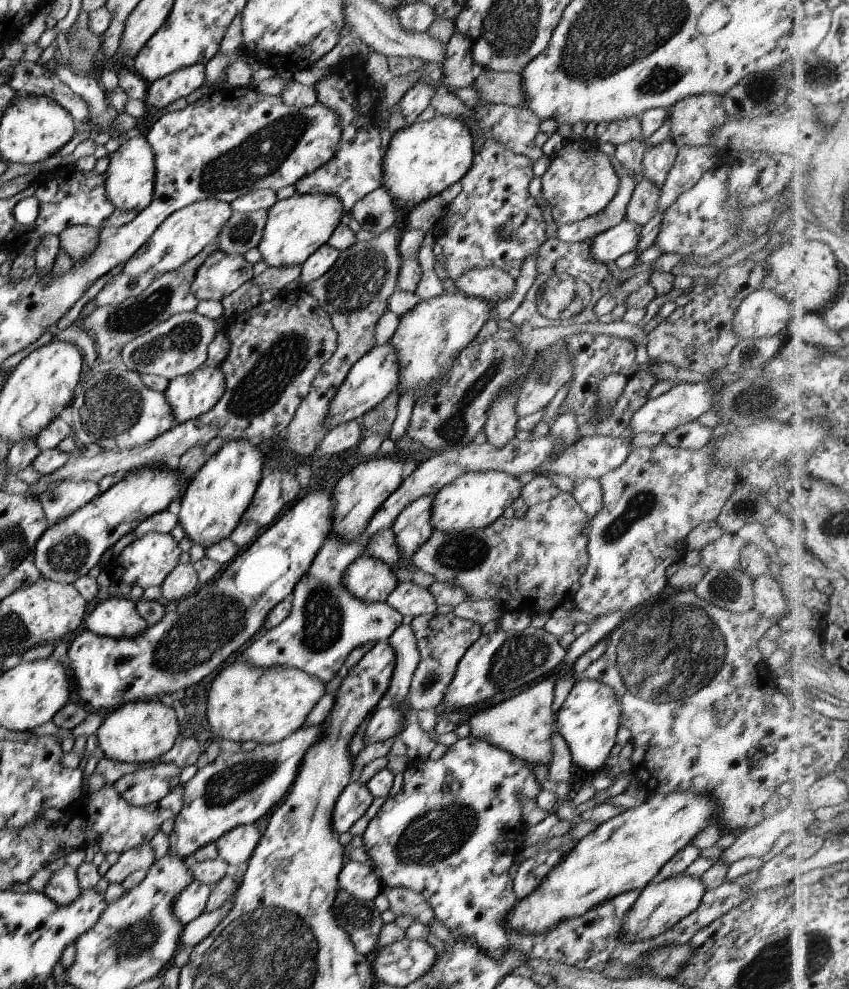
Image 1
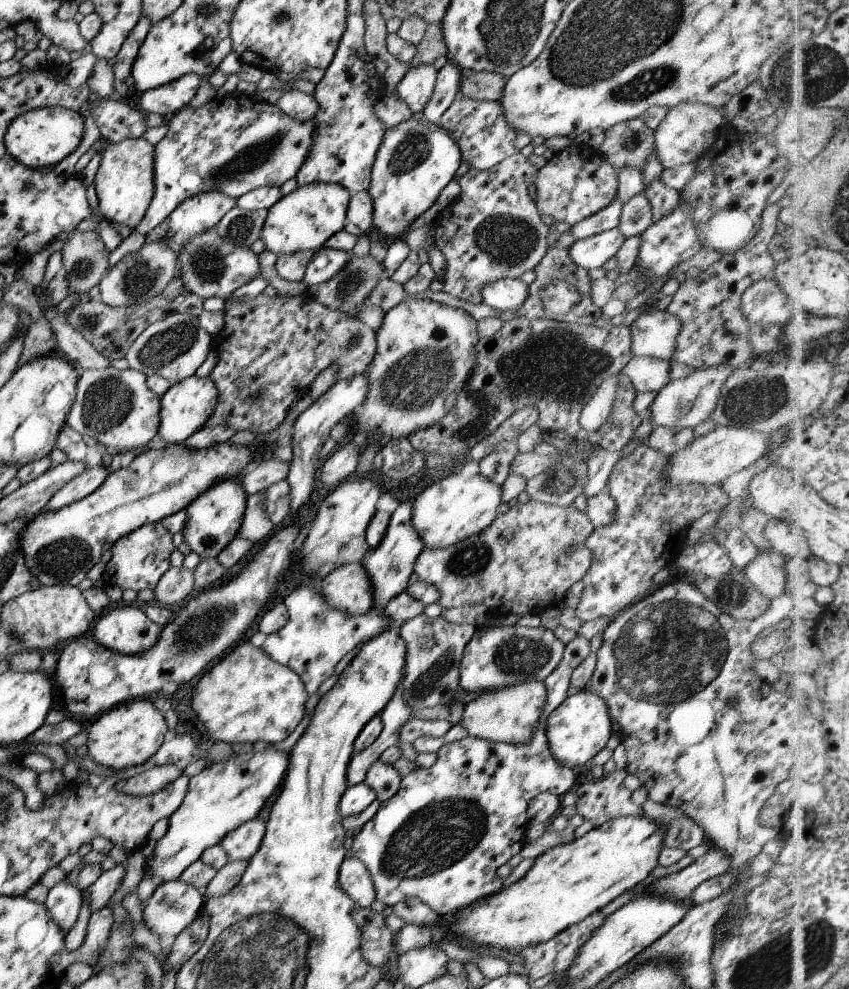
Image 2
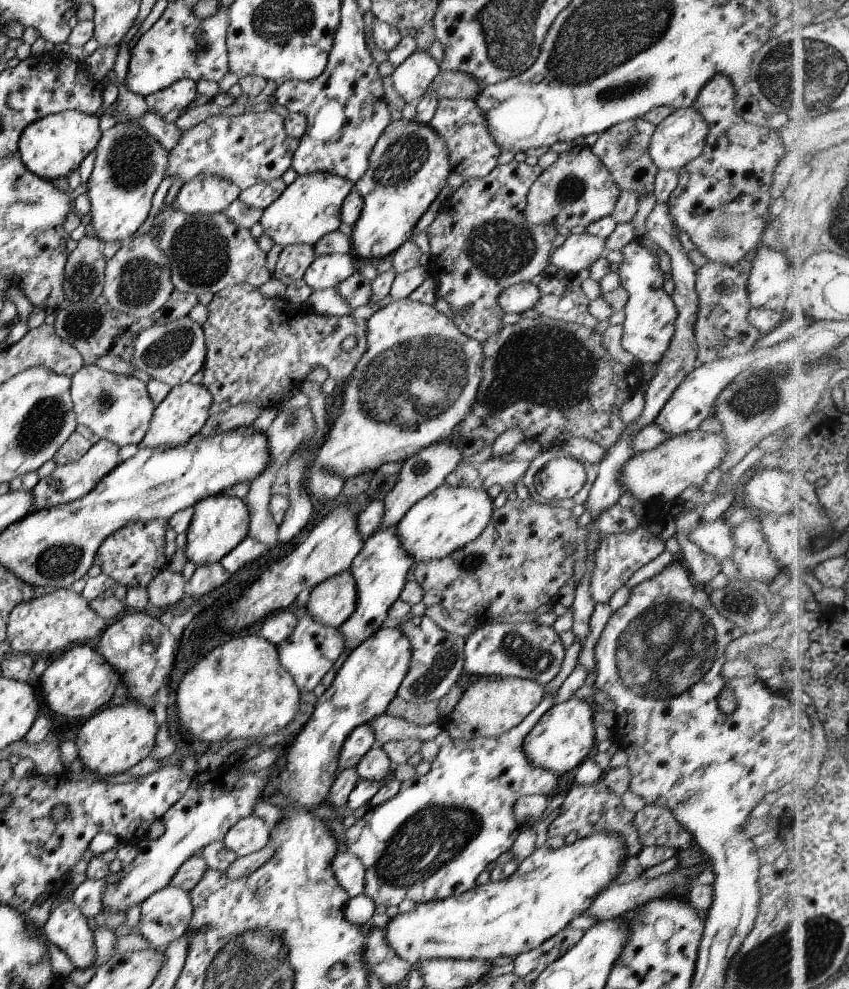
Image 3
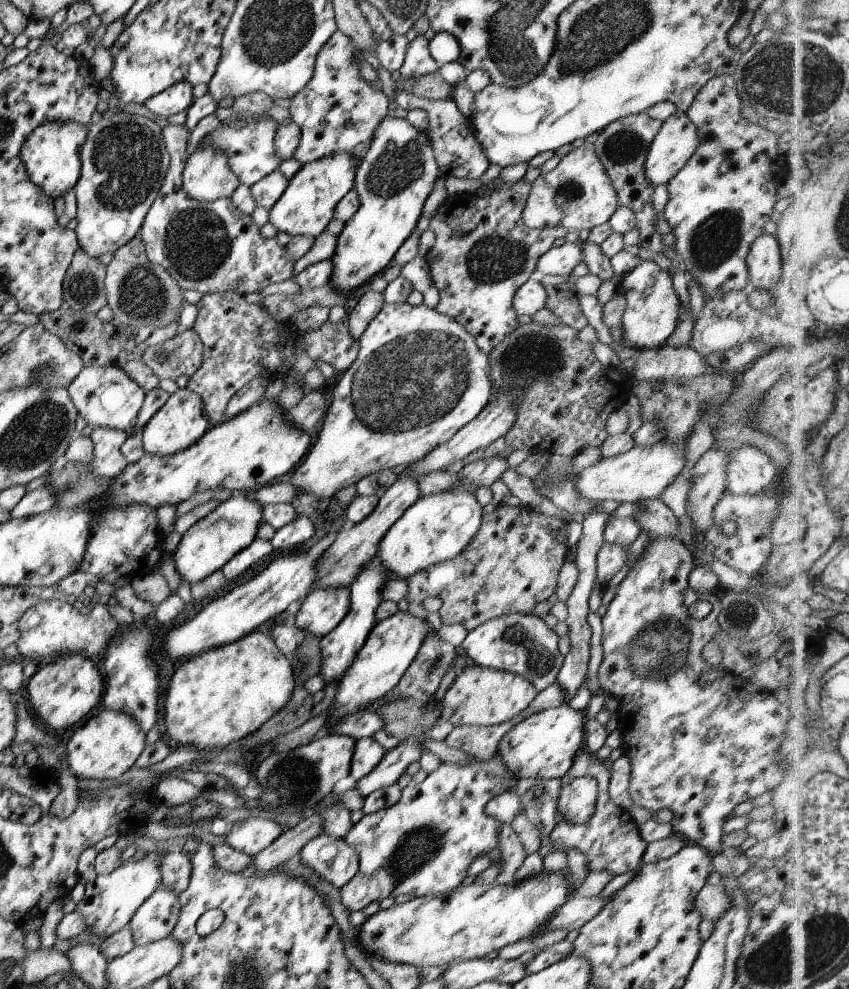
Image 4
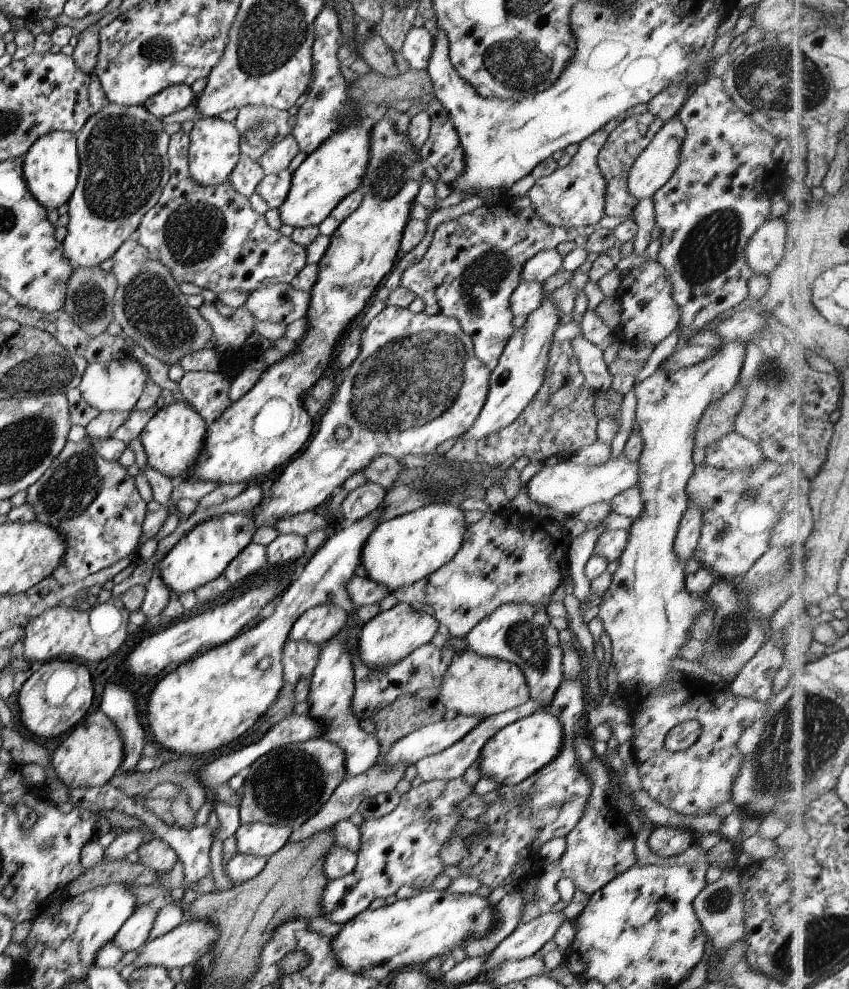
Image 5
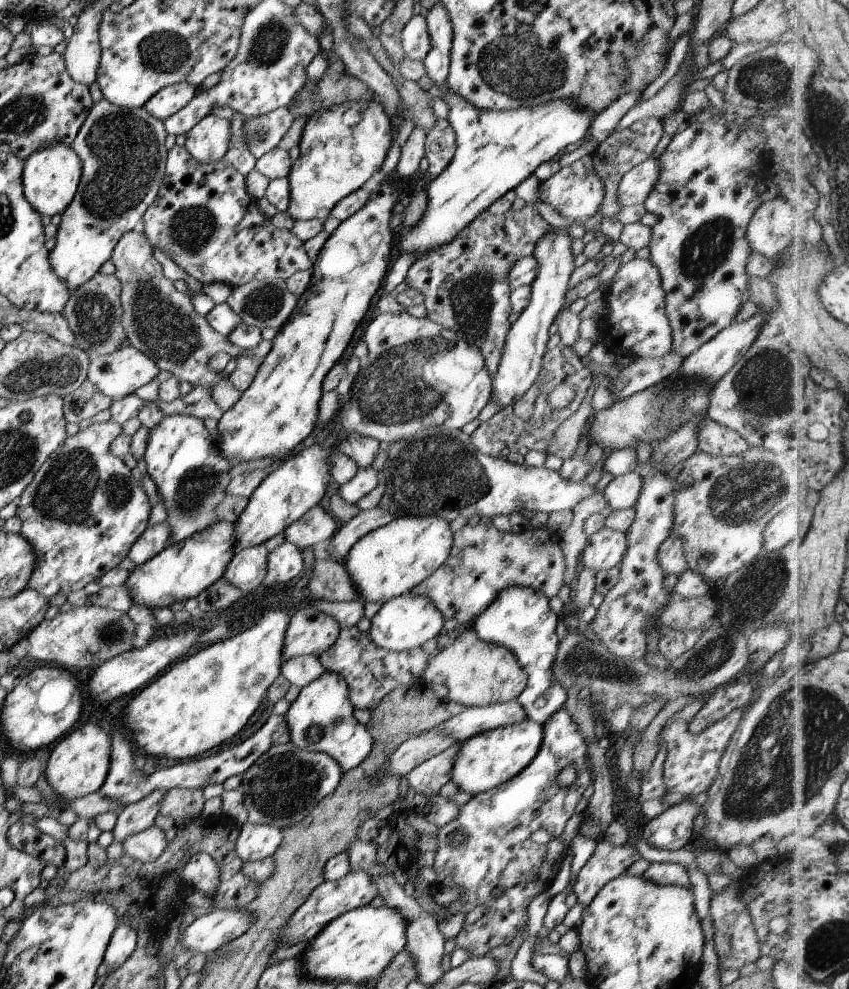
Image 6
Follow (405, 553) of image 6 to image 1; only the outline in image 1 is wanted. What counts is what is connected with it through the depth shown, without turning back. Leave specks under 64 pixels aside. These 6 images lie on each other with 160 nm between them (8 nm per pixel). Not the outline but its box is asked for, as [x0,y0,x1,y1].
[429,471,520,533]

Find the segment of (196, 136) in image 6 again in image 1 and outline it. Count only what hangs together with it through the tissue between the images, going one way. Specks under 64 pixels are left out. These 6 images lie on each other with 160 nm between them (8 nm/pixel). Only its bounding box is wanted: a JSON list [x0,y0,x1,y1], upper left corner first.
[122,198,230,277]

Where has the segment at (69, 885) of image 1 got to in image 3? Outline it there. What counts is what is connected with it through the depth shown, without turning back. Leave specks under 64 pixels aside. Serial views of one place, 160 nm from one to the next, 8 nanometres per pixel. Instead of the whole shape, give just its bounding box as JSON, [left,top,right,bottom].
[42,899,97,969]

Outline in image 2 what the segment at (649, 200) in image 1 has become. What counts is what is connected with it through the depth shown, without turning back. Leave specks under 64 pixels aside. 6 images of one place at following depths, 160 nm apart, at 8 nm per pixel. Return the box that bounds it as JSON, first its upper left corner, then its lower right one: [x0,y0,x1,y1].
[616,194,652,239]

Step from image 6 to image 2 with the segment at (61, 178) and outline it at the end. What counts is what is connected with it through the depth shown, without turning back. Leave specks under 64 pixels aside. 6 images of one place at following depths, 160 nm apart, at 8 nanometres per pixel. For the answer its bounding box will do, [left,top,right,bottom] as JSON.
[3,107,83,169]

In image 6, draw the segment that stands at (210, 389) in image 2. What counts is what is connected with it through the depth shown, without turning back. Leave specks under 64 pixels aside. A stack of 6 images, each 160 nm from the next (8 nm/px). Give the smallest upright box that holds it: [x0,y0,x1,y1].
[145,414,230,544]

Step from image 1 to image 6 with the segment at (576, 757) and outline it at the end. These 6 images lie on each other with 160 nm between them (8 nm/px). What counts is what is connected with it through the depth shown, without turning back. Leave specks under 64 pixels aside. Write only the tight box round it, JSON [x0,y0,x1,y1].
[450,719,543,795]

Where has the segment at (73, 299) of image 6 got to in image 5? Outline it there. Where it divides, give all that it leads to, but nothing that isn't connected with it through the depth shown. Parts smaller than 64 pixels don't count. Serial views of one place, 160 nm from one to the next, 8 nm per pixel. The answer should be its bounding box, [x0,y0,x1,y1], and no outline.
[62,266,115,338]

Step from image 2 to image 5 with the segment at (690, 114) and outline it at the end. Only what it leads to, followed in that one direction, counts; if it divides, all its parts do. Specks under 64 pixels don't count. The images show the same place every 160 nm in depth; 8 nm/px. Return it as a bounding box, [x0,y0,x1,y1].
[627,119,685,201]

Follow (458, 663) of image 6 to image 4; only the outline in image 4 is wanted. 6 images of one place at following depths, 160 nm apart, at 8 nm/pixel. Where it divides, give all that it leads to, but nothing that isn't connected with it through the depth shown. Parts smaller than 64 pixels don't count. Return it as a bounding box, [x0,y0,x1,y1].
[440,665,536,726]

